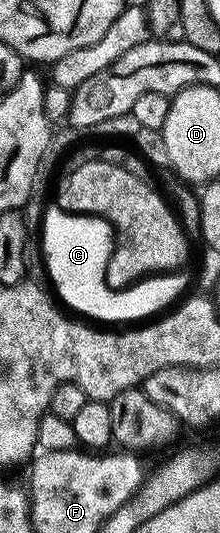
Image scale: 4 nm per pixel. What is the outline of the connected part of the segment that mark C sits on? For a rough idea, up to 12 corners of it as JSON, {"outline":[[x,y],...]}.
{"outline":[[58,206],[41,244],[58,299],[101,324],[135,324],[172,307],[184,278],[109,294],[109,228]]}

